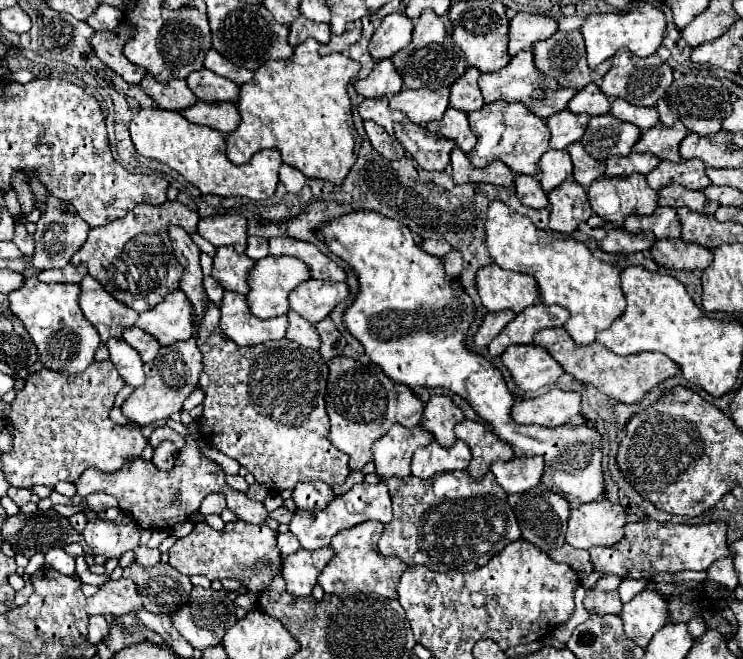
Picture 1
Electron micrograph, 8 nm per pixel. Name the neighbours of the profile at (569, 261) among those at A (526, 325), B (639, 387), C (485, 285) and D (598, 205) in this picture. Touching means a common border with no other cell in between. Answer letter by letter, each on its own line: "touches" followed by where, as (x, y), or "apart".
A: touches (561, 306)
B: touches (574, 340)
C: touches (521, 272)
D: apart

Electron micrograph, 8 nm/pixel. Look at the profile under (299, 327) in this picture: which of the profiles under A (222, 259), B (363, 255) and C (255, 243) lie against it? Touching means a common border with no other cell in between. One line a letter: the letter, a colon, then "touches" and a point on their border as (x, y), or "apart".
A: apart
B: apart
C: apart

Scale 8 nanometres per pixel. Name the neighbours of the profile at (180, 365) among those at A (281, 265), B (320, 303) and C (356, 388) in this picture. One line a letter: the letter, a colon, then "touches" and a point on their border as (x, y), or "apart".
A: apart
B: apart
C: apart

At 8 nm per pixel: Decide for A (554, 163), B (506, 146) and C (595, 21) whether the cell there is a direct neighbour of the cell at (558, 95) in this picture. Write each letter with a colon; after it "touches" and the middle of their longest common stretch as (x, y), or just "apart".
A: apart
B: touches (520, 103)
C: apart

